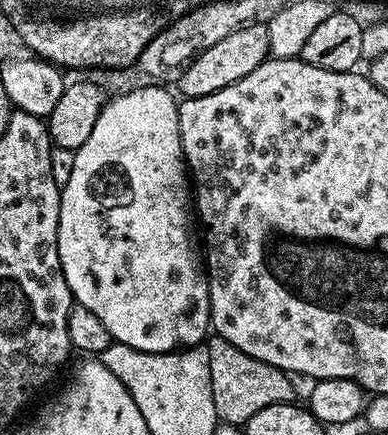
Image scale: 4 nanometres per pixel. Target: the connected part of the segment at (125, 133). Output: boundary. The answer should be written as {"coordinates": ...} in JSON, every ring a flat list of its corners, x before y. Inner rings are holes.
{"coordinates":[[156,83,144,84,134,91,118,93,105,100,104,110,98,115,98,123,94,123,94,131,90,131,90,139,86,139,86,143,82,143,82,147,75,150,76,158,74,171,70,171,70,183,63,185,60,191,58,259,62,263,62,271,66,275,66,283,70,287,75,304,89,308,105,324,113,342,147,353,170,353,201,344,209,336,210,295,205,262,198,252,197,242,196,245,192,242,194,209,190,204,190,170,184,160,184,148,178,125,180,107,177,98,175,96,172,98,166,90,159,89]]}

